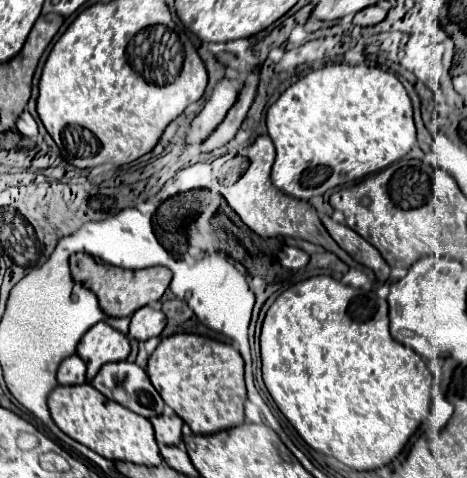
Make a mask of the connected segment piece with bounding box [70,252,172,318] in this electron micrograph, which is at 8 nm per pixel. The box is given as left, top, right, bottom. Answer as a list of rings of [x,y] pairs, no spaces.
[[[82,252],[70,256],[70,270],[72,270],[72,278],[76,282],[80,282],[82,286],[86,286],[88,290],[92,290],[98,296],[102,312],[112,318],[132,316],[138,308],[160,300],[172,280],[170,270],[164,266],[152,266],[152,268],[144,268],[144,270],[122,270],[122,268],[102,262],[100,258],[94,258],[94,256],[82,254]]]

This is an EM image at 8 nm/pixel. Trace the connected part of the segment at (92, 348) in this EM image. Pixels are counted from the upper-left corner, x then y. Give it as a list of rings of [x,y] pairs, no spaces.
[[[98,322],[92,330],[84,334],[84,338],[78,344],[76,352],[84,364],[86,364],[86,380],[90,380],[98,374],[100,366],[106,362],[122,362],[130,354],[130,342],[124,334],[116,332],[106,322]]]

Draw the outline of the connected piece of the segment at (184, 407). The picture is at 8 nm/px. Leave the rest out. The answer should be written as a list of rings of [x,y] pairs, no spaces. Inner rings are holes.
[[[172,334],[160,340],[146,372],[162,400],[194,434],[214,434],[244,422],[244,360],[234,346],[198,334]]]

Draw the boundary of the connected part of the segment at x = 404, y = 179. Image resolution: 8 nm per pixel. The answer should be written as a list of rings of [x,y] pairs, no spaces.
[[[402,158],[396,164],[390,164],[388,168],[360,180],[358,184],[350,186],[350,188],[342,188],[338,192],[334,192],[330,196],[330,204],[334,206],[334,210],[344,212],[346,216],[346,224],[358,232],[364,240],[368,240],[374,248],[378,248],[378,252],[382,254],[382,258],[388,262],[388,266],[398,266],[398,268],[410,268],[416,260],[420,260],[422,256],[442,256],[442,228],[432,204],[432,178],[430,174],[436,168],[430,164],[424,164],[420,160],[408,160]]]

